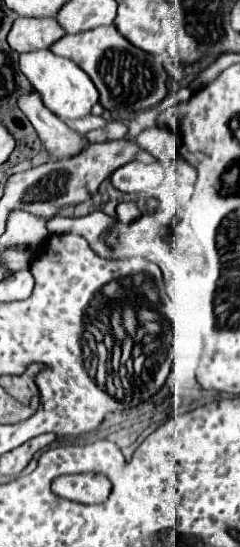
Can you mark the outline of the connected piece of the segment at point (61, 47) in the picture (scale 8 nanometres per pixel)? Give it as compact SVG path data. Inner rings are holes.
M98 26L98 28L86 30L86 32L78 32L78 34L66 34L50 50L62 58L76 62L90 76L90 80L94 82L94 86L100 92L100 104L110 112L142 112L142 110L148 110L148 108L160 104L164 100L164 96L168 94L168 88L166 88L168 74L164 70L162 56L152 56L152 54L132 46L126 38L118 36L116 28L112 28L112 26Z

